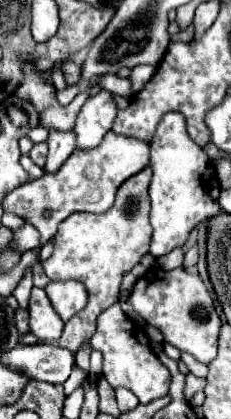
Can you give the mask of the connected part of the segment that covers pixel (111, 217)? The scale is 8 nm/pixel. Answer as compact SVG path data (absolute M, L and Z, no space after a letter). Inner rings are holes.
M147 165L141 173L129 177L117 191L115 205L105 213L73 213L69 215L55 235L53 255L43 261L43 271L49 279L77 279L87 289L85 309L65 323L63 335L57 341L61 347L77 351L79 345L91 339L95 321L101 311L119 301L119 285L125 271L135 267L139 259L149 251L152 226L149 219L150 199L147 187L151 181L151 167Z

